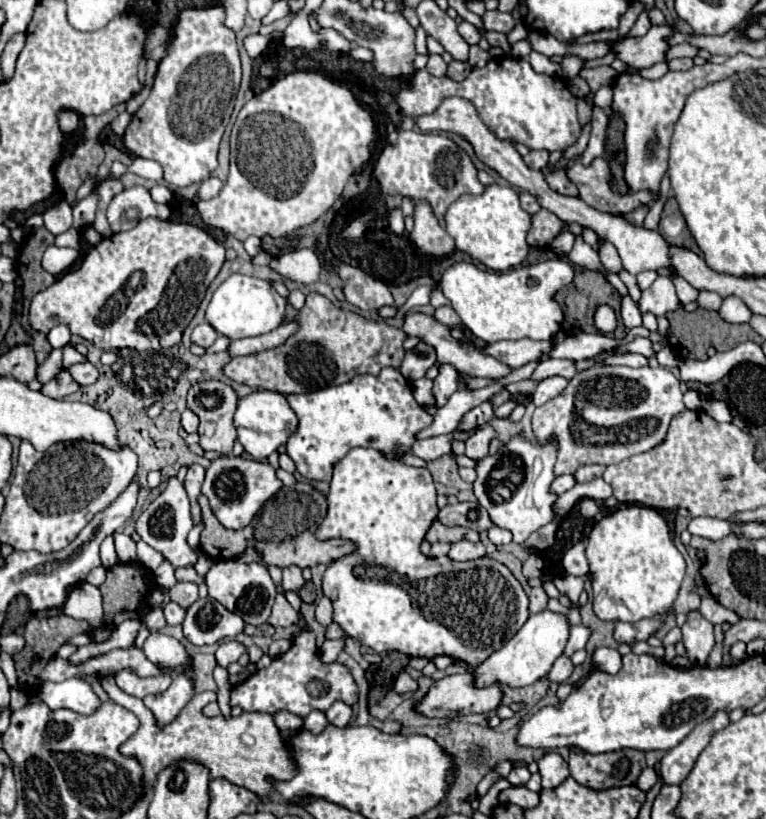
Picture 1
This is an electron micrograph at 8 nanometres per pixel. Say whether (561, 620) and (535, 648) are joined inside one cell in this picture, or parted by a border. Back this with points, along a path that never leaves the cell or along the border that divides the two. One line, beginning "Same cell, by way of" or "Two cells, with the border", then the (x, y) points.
Same cell, by way of (549, 634)

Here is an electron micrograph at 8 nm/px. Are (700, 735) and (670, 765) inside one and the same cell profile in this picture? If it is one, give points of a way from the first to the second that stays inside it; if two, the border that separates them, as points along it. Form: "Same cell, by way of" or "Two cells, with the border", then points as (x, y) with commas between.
Same cell, by way of (682, 749)

